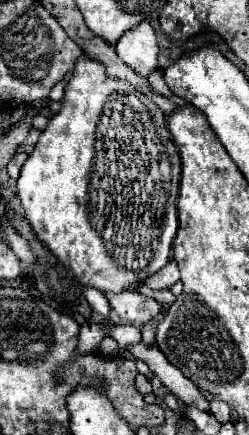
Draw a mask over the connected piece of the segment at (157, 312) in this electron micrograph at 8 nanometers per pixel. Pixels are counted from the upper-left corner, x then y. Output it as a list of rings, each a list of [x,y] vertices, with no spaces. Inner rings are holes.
[[[126,291],[120,295],[106,295],[110,301],[110,307],[128,323],[142,327],[144,323],[158,321],[166,315],[166,305],[152,297],[144,297],[134,291]]]

